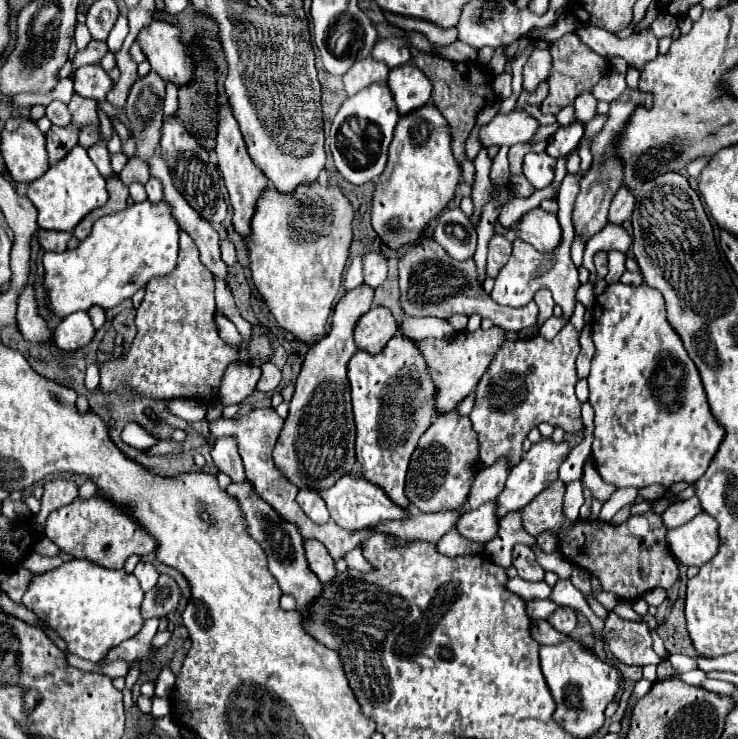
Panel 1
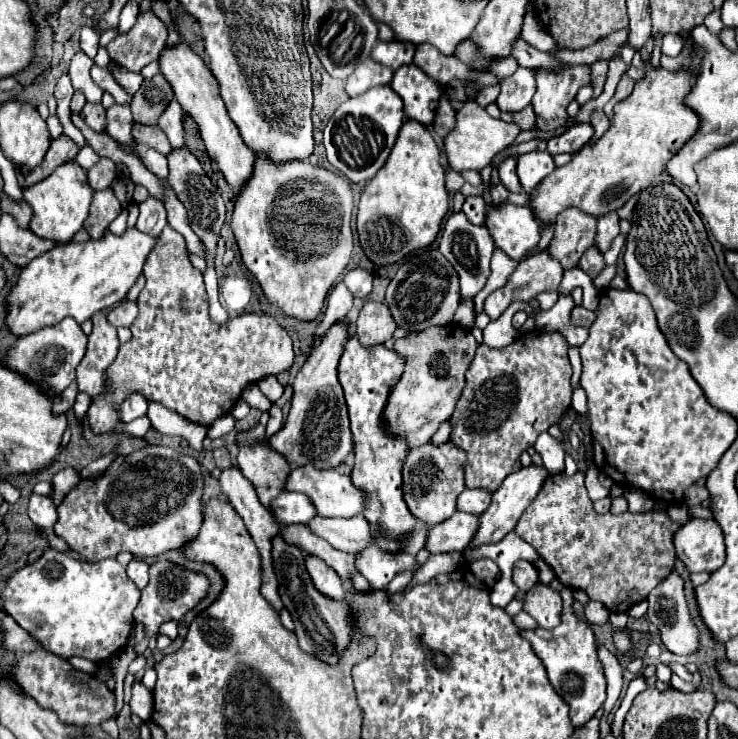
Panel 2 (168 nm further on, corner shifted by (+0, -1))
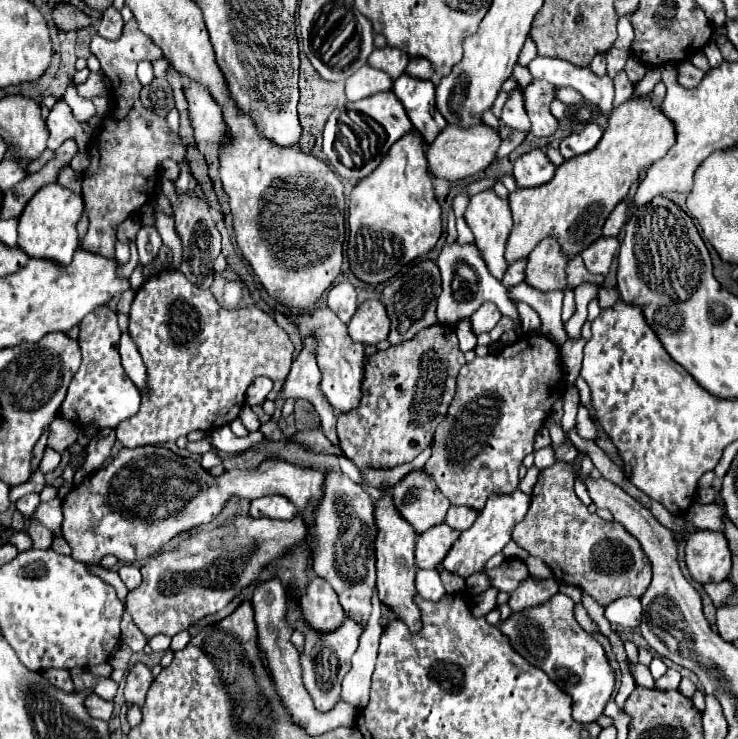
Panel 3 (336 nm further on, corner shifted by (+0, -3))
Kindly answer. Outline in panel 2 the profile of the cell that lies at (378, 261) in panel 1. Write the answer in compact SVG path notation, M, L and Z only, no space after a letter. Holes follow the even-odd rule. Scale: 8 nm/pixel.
M355 267L355 269L347 271L345 277L343 277L345 285L349 287L349 291L355 297L369 295L371 289L373 289L373 279L375 279L375 275L371 271L367 271L367 269L361 269L361 267Z

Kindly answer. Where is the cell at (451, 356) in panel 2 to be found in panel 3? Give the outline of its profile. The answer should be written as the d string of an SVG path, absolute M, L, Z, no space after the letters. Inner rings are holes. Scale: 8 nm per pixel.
M449 325L427 327L407 343L399 343L389 347L387 351L377 351L375 355L369 355L363 377L363 399L359 407L355 407L355 411L343 411L337 419L341 451L359 469L393 469L397 465L413 461L425 447L431 445L435 427L447 415L447 407L451 405L455 395L455 379L463 365L465 355L459 349L455 329Z

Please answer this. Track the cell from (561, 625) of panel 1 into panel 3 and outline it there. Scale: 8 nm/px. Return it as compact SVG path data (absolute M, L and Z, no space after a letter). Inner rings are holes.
M527 577L509 597L509 607L513 611L521 611L525 607L535 607L545 603L551 595L555 595L559 589L559 583L555 577L549 579L537 579Z

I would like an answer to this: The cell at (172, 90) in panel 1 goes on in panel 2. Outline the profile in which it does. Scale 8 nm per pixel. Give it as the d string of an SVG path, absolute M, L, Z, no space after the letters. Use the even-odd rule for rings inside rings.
M169 103L165 113L159 117L159 127L165 131L173 147L183 145L183 109L179 103Z

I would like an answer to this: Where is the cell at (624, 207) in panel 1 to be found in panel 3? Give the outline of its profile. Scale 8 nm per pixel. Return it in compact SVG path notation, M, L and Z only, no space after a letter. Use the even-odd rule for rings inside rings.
M611 237L597 239L591 247L587 247L581 253L587 271L591 271L593 275L607 275L617 247L619 247L617 239L611 239Z

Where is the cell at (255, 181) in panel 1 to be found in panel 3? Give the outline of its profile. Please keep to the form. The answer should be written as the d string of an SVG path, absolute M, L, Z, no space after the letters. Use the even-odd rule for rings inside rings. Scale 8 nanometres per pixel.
M189 81L189 87L185 89L185 97L189 103L189 117L195 129L197 143L209 141L219 147L223 137L227 137L227 127L225 127L221 109L207 93L207 87L201 87L199 83Z

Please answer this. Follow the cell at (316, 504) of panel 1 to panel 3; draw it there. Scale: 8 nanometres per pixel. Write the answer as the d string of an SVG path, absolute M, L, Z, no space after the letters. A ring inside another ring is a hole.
M271 495L271 497L253 499L249 505L249 515L251 517L271 517L271 519L293 519L297 511L289 499L283 499L281 495Z

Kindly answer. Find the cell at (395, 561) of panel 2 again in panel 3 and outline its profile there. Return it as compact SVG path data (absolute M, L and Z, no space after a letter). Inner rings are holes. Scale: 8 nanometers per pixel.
M419 569L415 585L417 585L417 593L427 601L439 601L443 595L447 595L447 591L441 583L441 577L435 569L431 569L431 571Z

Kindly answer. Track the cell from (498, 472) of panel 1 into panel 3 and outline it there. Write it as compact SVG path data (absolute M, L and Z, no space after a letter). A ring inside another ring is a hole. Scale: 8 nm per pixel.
M451 507L447 511L445 523L455 531L465 531L465 529L469 529L473 525L475 519L477 519L477 511L471 511L467 507Z

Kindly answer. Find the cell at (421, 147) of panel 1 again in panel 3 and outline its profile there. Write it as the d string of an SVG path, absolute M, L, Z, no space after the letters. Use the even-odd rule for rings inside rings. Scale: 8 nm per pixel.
M417 131L405 135L391 147L387 159L367 175L367 179L357 181L349 195L349 239L347 239L347 257L349 269L363 283L379 285L401 271L413 259L429 253L441 237L441 207L431 191L431 175L427 171L427 159L423 151L423 141Z

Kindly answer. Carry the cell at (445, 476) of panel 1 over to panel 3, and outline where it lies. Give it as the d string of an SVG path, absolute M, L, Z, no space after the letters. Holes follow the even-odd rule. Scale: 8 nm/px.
M415 471L397 483L393 487L393 503L417 535L443 523L445 513L451 507L449 499L443 497L425 471Z

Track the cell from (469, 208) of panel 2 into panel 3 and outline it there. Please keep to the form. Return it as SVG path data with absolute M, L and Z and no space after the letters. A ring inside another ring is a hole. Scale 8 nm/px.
M463 217L457 219L457 243L459 245L471 245L473 243L473 235L471 235Z

